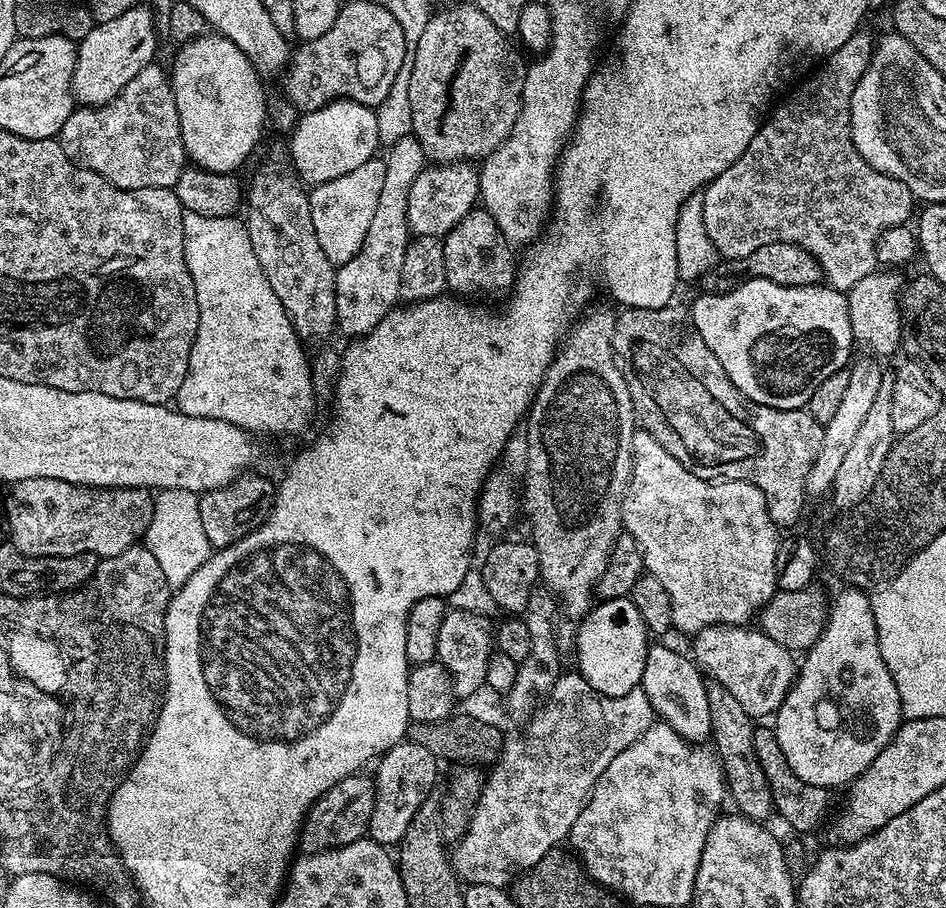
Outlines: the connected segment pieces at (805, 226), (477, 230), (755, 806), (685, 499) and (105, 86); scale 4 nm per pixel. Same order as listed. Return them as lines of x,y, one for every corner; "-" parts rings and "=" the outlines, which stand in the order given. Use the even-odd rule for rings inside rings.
855,32
846,46
838,46
838,50
834,50
834,54
811,75
801,79
795,85
796,93
785,95
784,104
777,103
771,109
754,138
750,138
750,146
742,150
742,158
738,158
734,166
722,170
722,174
703,189
702,218
706,221
706,234
710,234
717,253
725,261
746,258
746,254
754,254
758,246
766,246
770,242
790,242
800,244
813,254
828,252
829,258
836,264
871,265
876,237
886,227
884,216
888,222
895,221
896,211
900,208
896,200
913,199
906,185
874,170
860,157
850,134
852,95
872,61
874,40
866,32
=
477,206
471,208
466,214
466,218
462,218
462,222
458,222
458,226
454,226
454,230
450,230
447,236
442,240
445,258
445,282
449,289
460,298
476,298
472,296
492,296
495,292
507,293
512,285
516,283
516,274
518,271
518,256
514,253
513,245
508,243
508,238
502,234
502,230
498,230
498,222
494,222
494,218
488,213
487,208
=
715,682
708,684
706,698
710,706
710,726
712,727
710,740
714,745
714,751
719,759
720,766
724,769
724,783
727,795
730,800
736,803
735,811
739,815
751,820
767,821
767,816
771,817
774,809
772,795
770,794
770,782
766,782
766,774
762,774
762,766
758,766
758,758
754,755
754,730
757,727
754,723
754,717
746,714
746,710
742,710
742,705
738,703
738,698
734,698
734,694
730,694
=
637,430
632,434
632,477
622,502
622,518
624,519
623,531
632,536
634,542
638,542
647,575
658,578
658,582
662,582
666,594
670,594
672,626
677,633
680,631
695,634
700,629
712,627
715,624
747,625
749,623
747,620
751,616
753,619
764,607
767,600
778,591
776,587
776,559
778,558
778,546
782,536
777,529
776,523
770,518
766,498
762,494
762,490
758,490
758,486
754,486
750,482
742,482
741,480
709,482
698,478
698,474
686,470
686,466
682,466
682,462
678,462
678,458
674,458
674,454
667,452
649,432
643,430
=
137,6
110,18
93,23
90,34
78,42
76,65
72,79
72,94
75,103
80,106
105,104
114,99
124,89
126,82
138,74
156,57
156,19
148,6

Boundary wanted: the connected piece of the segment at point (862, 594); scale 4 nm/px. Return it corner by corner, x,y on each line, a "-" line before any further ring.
851,586
843,590
845,592
838,593
836,600
834,596
834,603
828,613
828,621
824,624
824,633
817,638
816,645
809,648
803,657
805,660
800,668
801,676
797,680
795,677
794,683
788,689
788,697
781,702
780,709
774,713
776,737
782,746
782,754
786,754
786,762
790,762
790,770
794,770
794,774
798,774
798,778
802,778
802,782
806,782
813,790
833,790
832,788
840,787
843,789
851,785
853,780
860,777
862,770
866,770
866,766
870,766
870,762
874,762
874,758
878,758
878,754
886,750
886,746
894,738
894,734
900,729
902,723
898,686
894,686
894,678
890,670
886,670
886,662
882,662
882,650
878,646
878,630
874,622
874,614
870,610
869,593

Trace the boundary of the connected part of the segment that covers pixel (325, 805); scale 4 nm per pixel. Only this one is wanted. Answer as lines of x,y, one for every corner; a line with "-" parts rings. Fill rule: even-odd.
364,775
342,778
342,782
326,790
326,794
322,794
312,805
298,841
299,847
304,848
305,853
325,852
331,848
350,846
350,842
358,842
368,836
370,814
374,814
376,801
376,782
371,775

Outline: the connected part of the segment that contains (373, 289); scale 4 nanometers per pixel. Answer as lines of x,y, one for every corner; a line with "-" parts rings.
409,134
401,138
386,152
386,178
382,178
382,194
378,198
378,210
374,210
374,218
370,222
370,230
366,230
366,242
362,242
362,250
350,262
336,268
337,282
337,316
336,328
344,331
348,338
359,338
374,330
386,314
397,307
400,300
400,283
402,282
402,264
406,259
406,250
410,241
408,219
406,218
406,202
410,198
410,186
418,174
425,171
426,157
424,148
415,136

